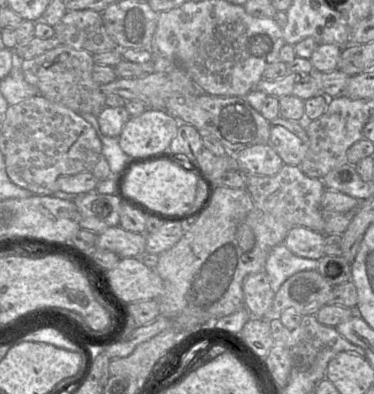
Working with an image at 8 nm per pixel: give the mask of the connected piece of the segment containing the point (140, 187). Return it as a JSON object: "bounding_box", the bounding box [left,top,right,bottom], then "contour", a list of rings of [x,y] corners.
{"bounding_box":[120,160,206,215],"contour":[[[158,160],[132,167],[121,180],[120,193],[125,199],[148,210],[171,215],[183,214],[198,207],[206,195],[206,186],[198,183],[194,173],[168,160]]]}

